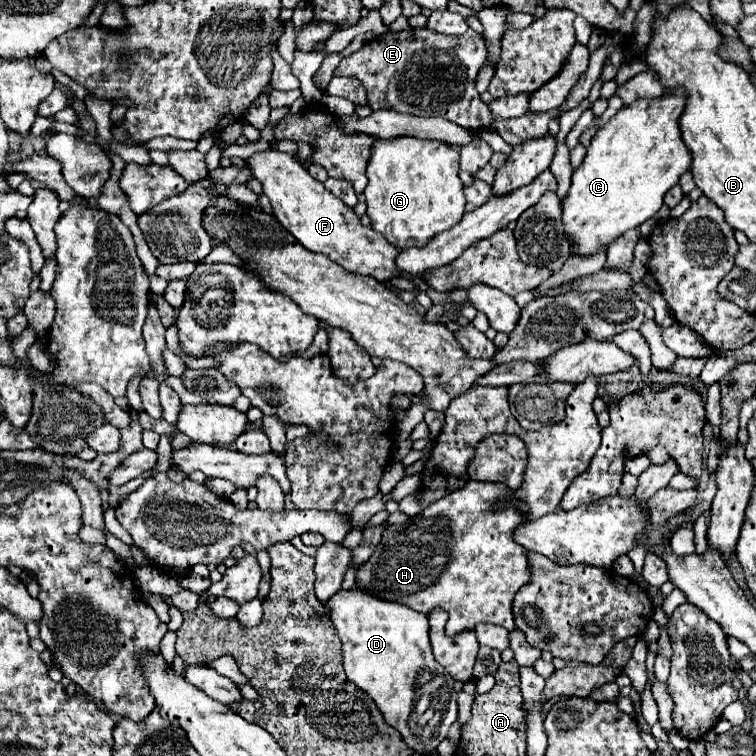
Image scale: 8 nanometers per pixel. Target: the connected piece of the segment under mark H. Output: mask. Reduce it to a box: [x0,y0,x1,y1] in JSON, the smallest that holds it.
[356,480,532,636]

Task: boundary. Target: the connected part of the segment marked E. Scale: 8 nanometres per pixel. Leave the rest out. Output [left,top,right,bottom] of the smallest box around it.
[334,28,560,146]

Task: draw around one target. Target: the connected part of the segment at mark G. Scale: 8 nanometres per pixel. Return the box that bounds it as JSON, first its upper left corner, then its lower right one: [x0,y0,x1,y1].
[364,136,466,250]

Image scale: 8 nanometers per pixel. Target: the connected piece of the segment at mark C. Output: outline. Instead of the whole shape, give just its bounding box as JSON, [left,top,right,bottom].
[562,90,692,258]

